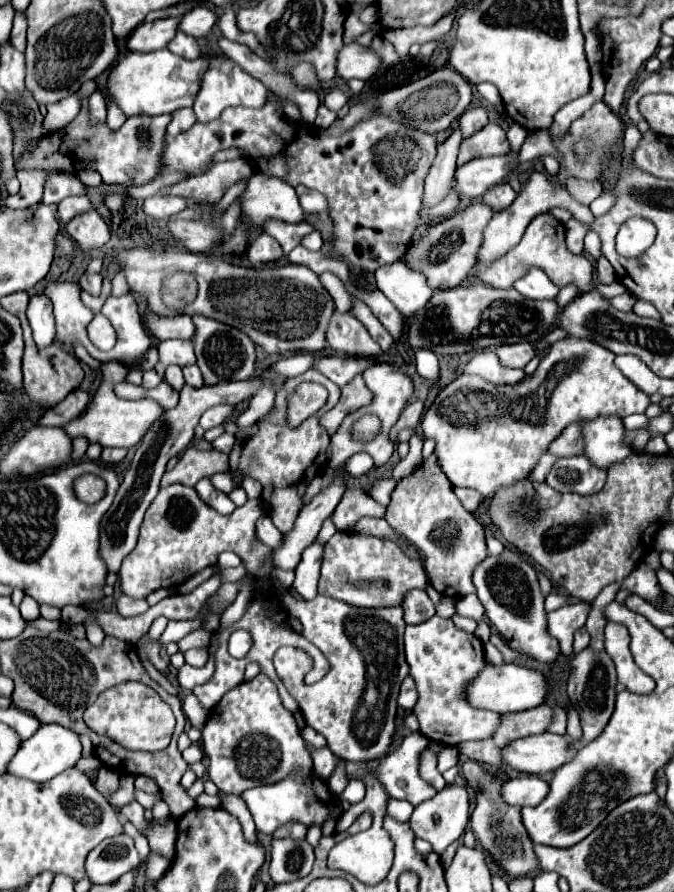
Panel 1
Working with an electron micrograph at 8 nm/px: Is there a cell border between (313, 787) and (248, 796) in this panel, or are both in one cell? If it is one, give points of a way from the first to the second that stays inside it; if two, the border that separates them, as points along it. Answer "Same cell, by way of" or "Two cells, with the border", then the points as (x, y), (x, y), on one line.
Same cell, by way of (256, 801)

